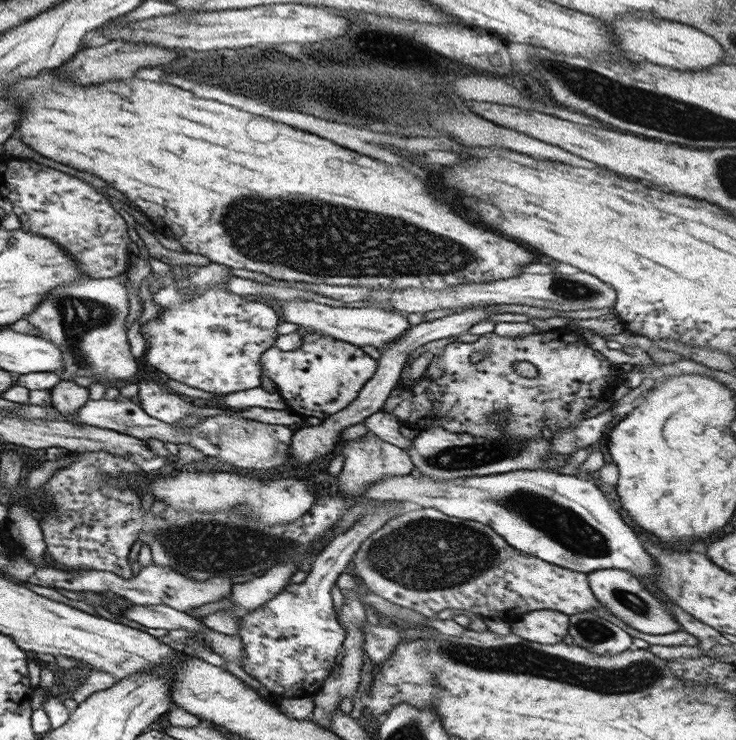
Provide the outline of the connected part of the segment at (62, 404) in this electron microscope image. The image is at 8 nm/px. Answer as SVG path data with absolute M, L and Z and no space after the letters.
M59 379L49 390L49 400L55 410L58 410L65 421L80 425L74 418L74 412L88 400L88 390L81 388L72 379Z

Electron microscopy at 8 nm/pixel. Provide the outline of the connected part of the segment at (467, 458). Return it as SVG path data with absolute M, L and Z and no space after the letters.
M607 409L593 417L580 420L575 426L562 428L549 435L542 433L537 438L507 435L504 440L496 440L496 436L471 436L466 432L447 432L437 426L430 426L427 430L419 431L412 440L412 445L405 451L413 467L422 476L431 479L481 477L515 470L539 470L547 453L570 455L578 448L596 444L603 434L603 425L613 420L614 413Z

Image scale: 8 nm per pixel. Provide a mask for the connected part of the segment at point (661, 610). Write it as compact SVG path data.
M605 568L588 572L586 577L591 594L609 614L627 626L648 635L669 634L680 630L678 623L670 616L669 608L643 588L639 579L632 574L615 568Z

